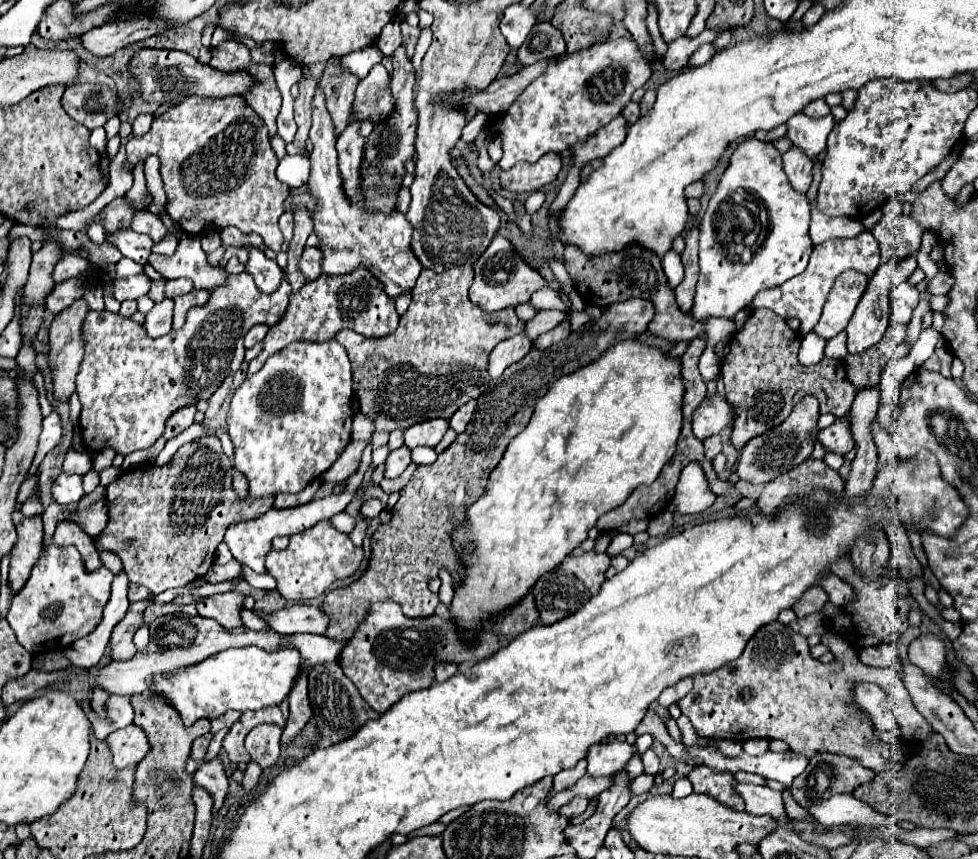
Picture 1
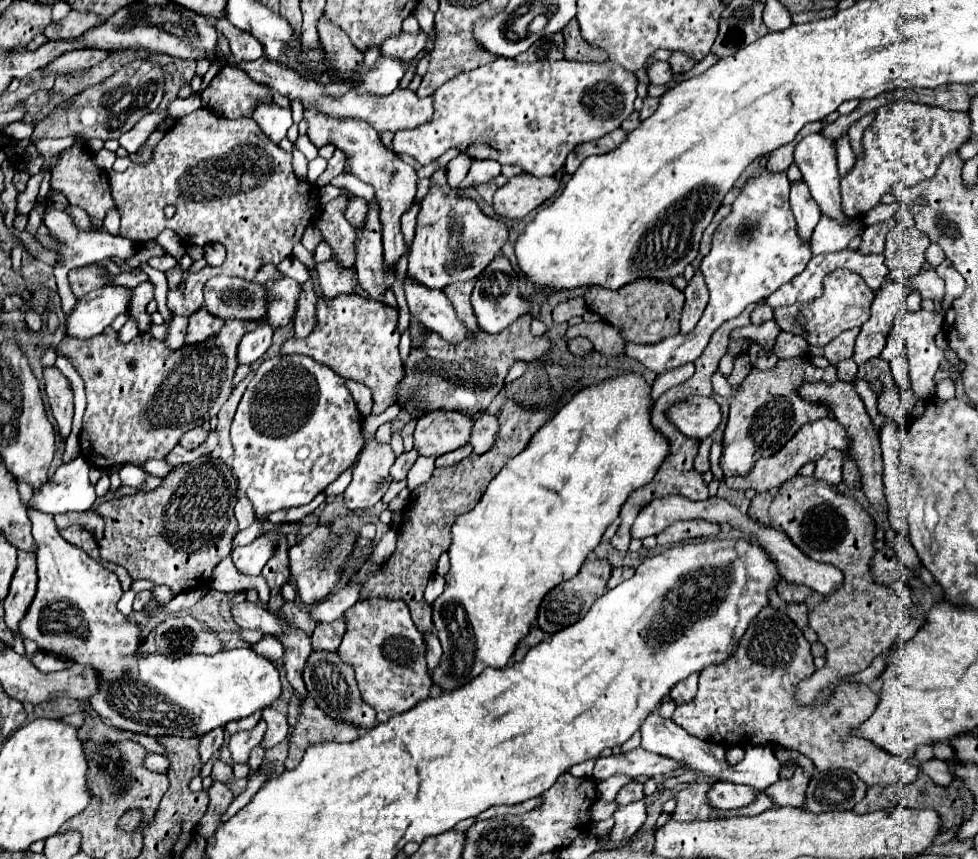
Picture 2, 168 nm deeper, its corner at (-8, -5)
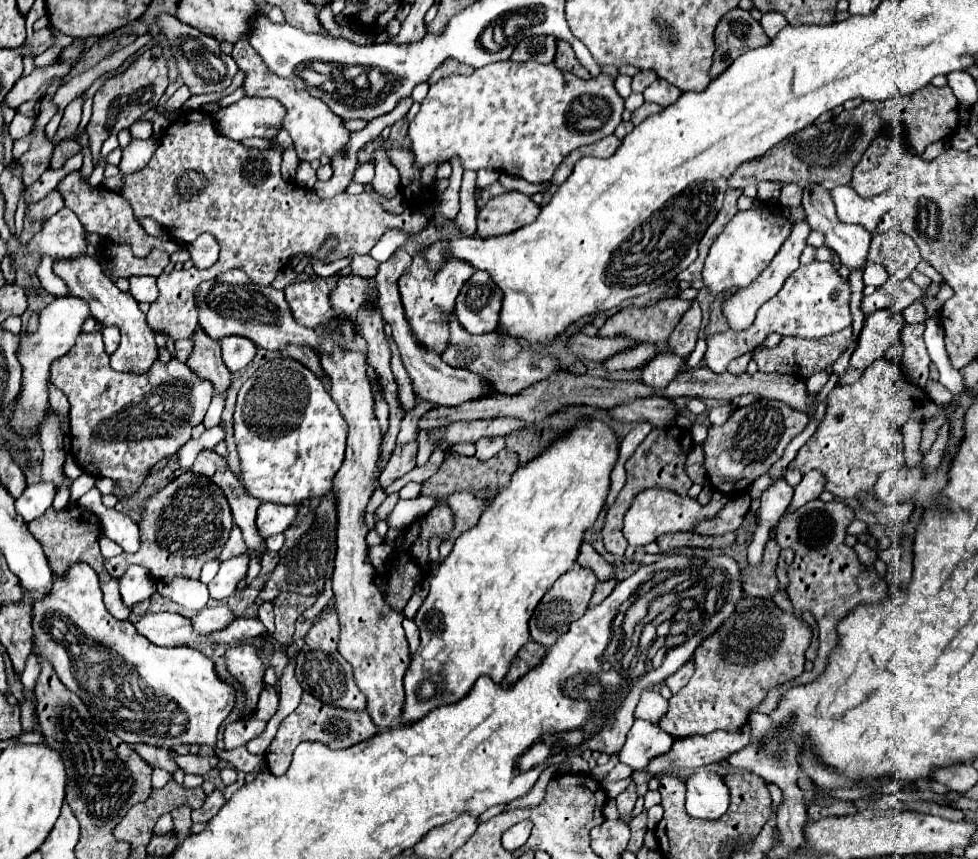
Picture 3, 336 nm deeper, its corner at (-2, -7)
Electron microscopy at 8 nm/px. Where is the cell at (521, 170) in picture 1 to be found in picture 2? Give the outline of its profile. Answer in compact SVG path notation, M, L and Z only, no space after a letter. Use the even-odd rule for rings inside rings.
M529 172L513 176L493 196L493 208L507 218L523 218L559 190L557 176L535 178Z

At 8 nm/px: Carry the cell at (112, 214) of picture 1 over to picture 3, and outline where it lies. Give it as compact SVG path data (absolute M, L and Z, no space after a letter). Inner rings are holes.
M185 110L167 128L149 164L125 176L121 196L129 200L137 218L151 216L183 242L193 242L199 234L209 232L221 244L221 254L213 268L203 272L195 267L169 274L163 272L157 278L159 298L147 312L147 324L153 332L169 336L173 342L189 338L197 328L197 308L193 302L197 286L231 268L241 268L255 284L269 286L293 256L315 256L329 236L337 238L337 246L323 258L323 264L355 254L369 254L377 240L391 228L415 236L429 222L417 208L407 208L399 216L389 214L367 192L359 196L337 194L321 200L311 190L285 182L279 168L281 154L277 150L251 150L235 140L223 138L217 134L209 114Z

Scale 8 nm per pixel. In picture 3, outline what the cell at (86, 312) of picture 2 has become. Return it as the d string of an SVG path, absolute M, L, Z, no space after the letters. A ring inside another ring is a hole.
M71 296L71 298L55 298L47 308L41 310L39 316L39 328L37 332L29 334L25 332L19 340L17 348L17 358L23 368L23 382L21 382L21 392L17 396L15 412L7 418L9 426L19 434L19 436L37 436L39 428L47 416L49 410L49 368L51 364L65 356L67 350L75 344L75 338L81 334L81 324L89 318L87 302Z

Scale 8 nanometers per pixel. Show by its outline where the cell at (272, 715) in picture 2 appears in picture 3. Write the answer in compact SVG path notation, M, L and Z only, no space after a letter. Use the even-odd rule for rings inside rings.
M265 686L263 694L261 694L261 698L259 698L257 710L255 710L255 718L267 722L267 720L275 714L275 710L277 710L277 702L279 702L277 692L275 692L271 686Z

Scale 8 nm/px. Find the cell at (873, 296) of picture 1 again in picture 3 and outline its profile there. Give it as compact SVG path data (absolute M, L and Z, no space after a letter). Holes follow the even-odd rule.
M879 310L871 314L871 318L867 318L861 330L859 344L851 356L851 368L865 370L875 360L879 360L873 354L885 356L885 352L895 342L899 342L899 338L901 338L901 326L895 326L891 310Z

